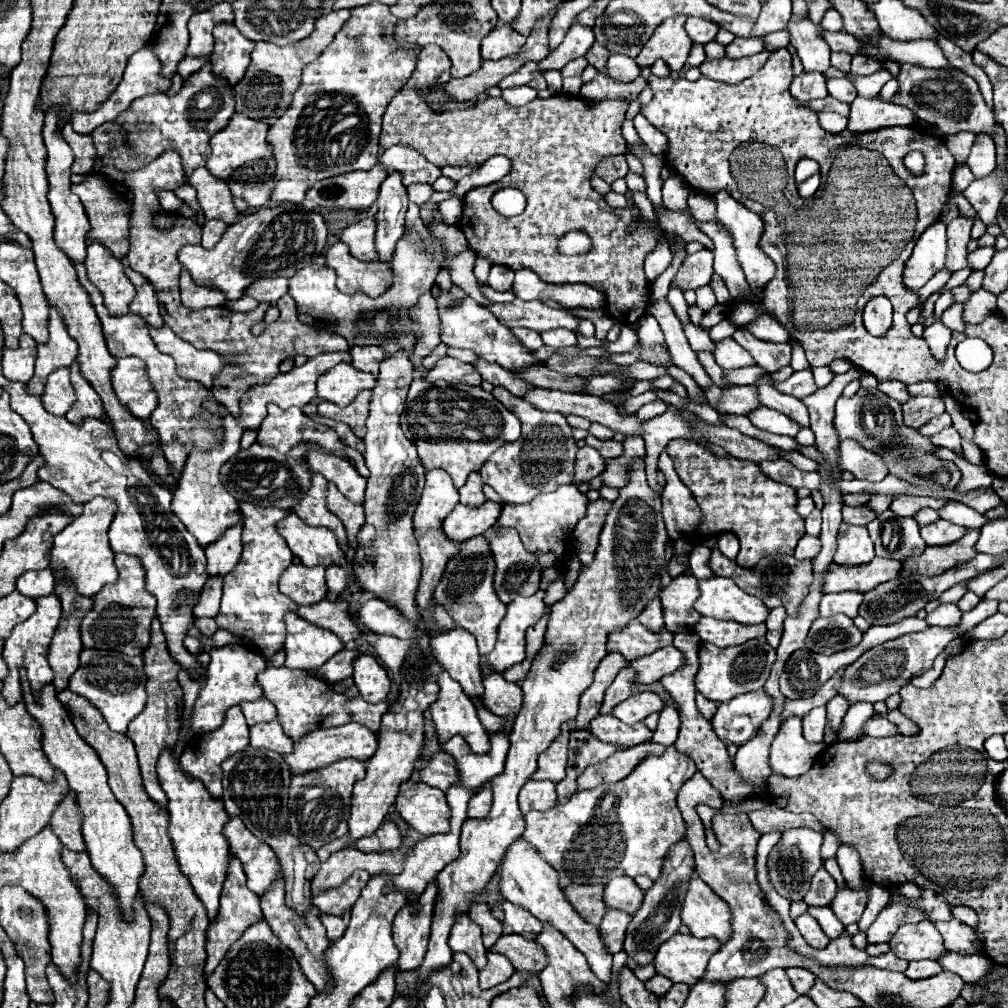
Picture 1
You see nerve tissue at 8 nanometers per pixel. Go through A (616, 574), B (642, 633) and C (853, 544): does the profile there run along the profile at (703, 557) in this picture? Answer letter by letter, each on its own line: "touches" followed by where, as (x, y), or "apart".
A: apart
B: apart
C: apart

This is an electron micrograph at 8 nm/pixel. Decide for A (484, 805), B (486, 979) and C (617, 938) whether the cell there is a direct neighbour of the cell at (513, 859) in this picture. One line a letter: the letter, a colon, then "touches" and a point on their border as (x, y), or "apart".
A: apart
B: apart
C: touches (602, 942)

